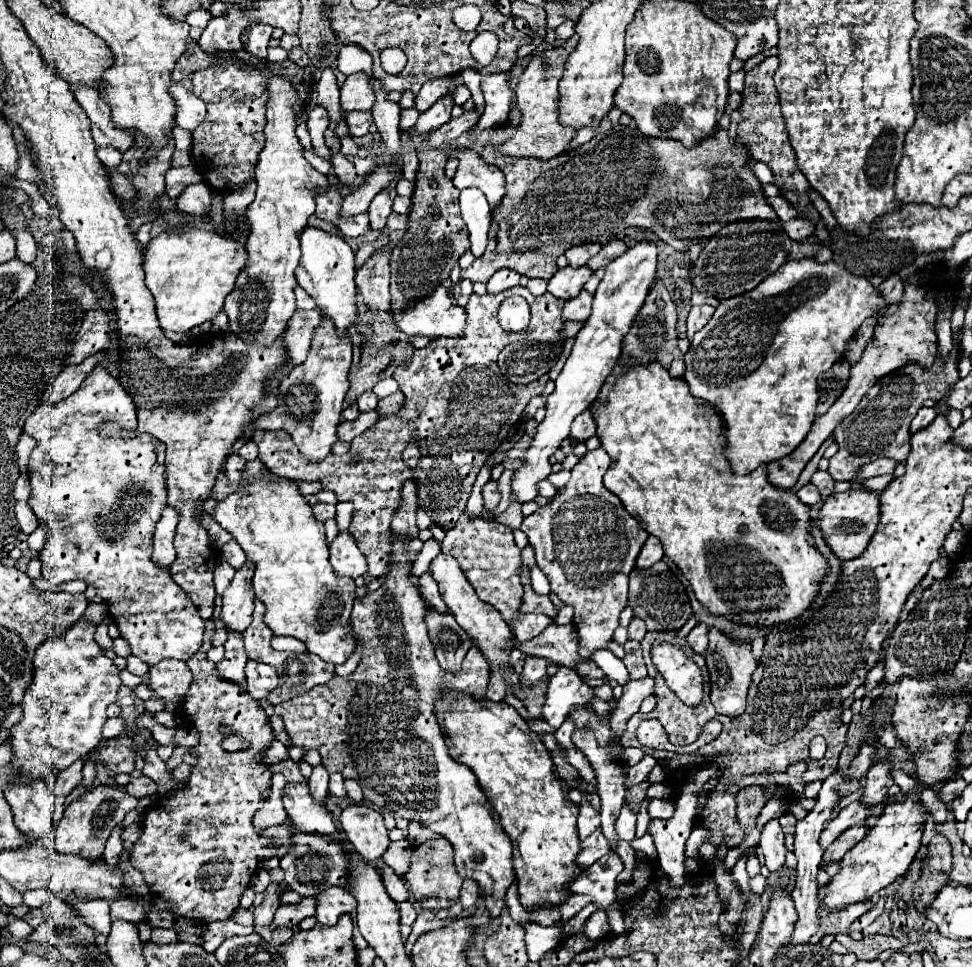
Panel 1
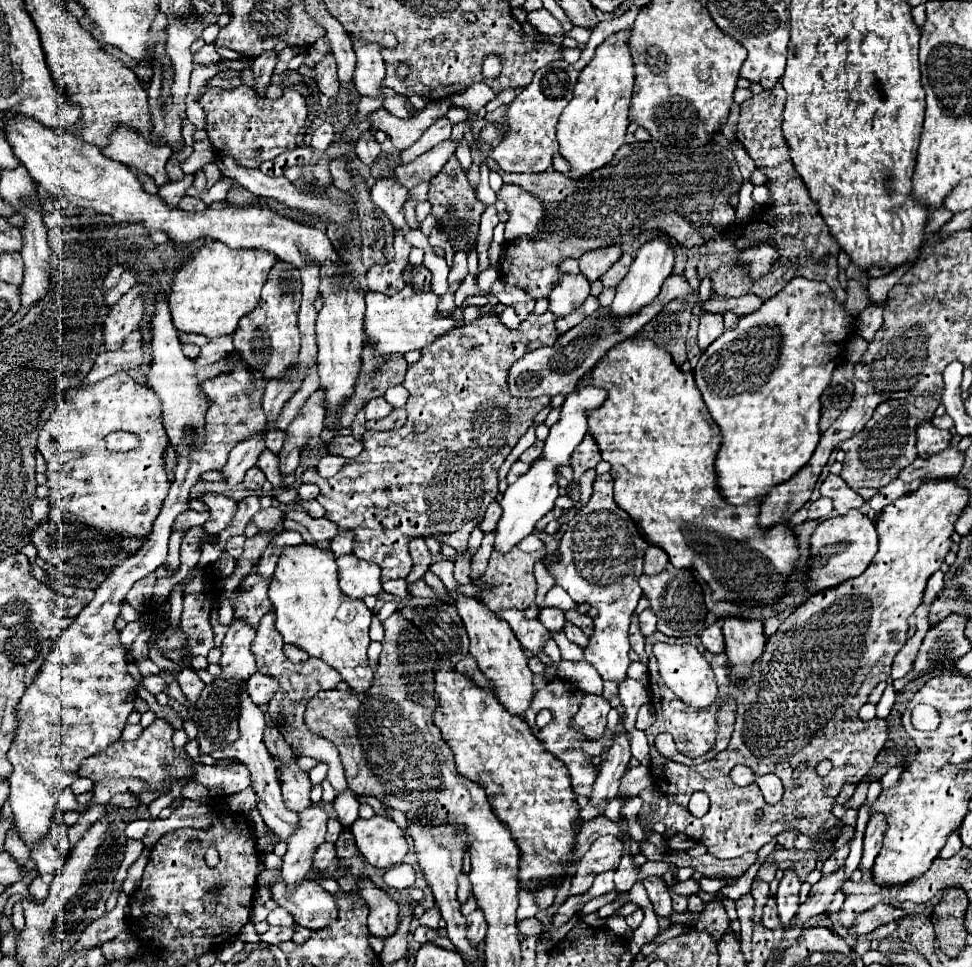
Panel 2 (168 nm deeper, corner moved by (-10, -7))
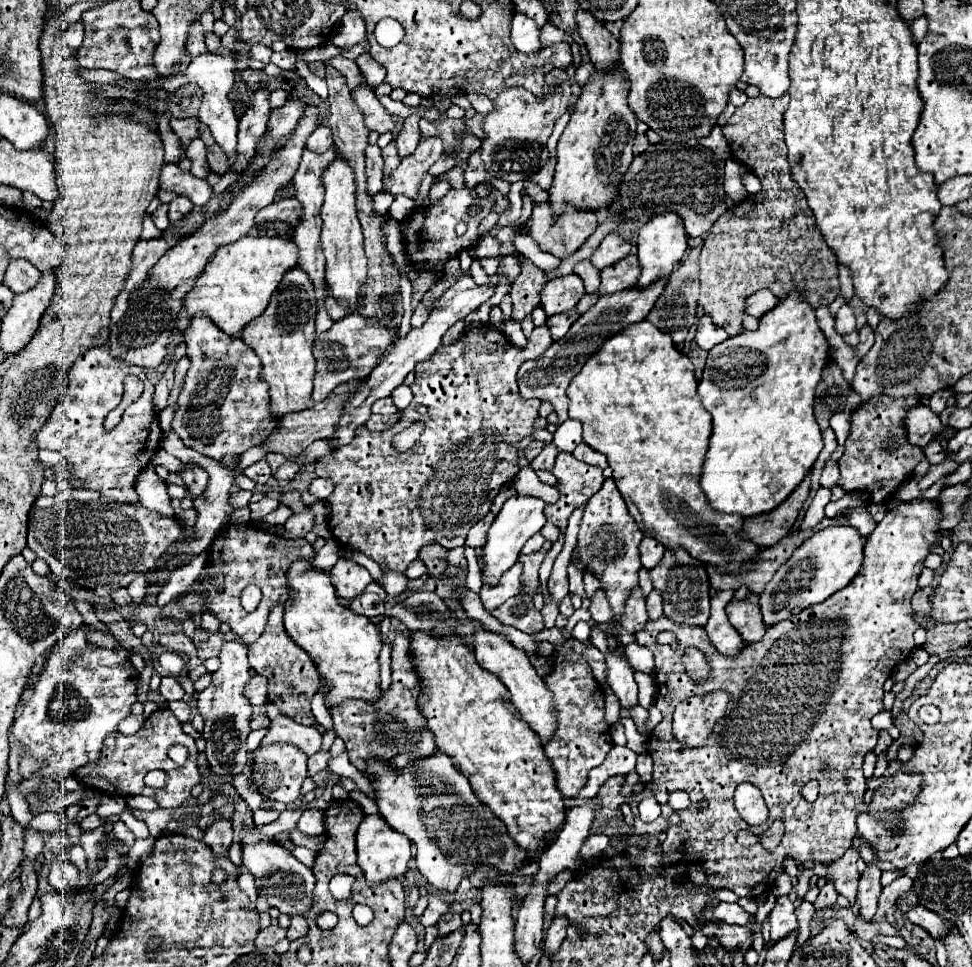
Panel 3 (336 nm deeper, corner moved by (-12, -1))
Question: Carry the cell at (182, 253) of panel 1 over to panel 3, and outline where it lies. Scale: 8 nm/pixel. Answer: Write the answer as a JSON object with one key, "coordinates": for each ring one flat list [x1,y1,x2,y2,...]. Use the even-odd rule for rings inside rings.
{"coordinates":[[242,236,234,244,218,248,184,298,186,316,194,318,200,312,208,316,224,334,240,334,244,324,266,310,270,294,280,284,282,274,296,266,296,256,296,244,292,240,282,240,280,236]]}

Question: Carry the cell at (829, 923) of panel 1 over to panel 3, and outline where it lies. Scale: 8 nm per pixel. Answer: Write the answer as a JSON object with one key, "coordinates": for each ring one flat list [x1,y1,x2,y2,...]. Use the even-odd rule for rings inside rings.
{"coordinates":[[920,904,908,908,908,912,906,912,904,916,906,916,912,924,918,924,918,926,926,928,926,932,930,932,930,936,940,938,940,940,942,940,942,936,946,936,946,932,952,928,950,922,942,920,936,912,930,912,928,908,924,908,924,906,920,906]]}

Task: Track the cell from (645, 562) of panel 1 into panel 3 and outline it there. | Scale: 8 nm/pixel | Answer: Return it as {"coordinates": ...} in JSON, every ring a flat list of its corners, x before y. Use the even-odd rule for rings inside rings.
{"coordinates":[[644,536,642,544,640,544,640,560,642,560,642,566,644,566,646,570,654,568,654,566,662,560,664,550,666,550,666,548,664,548,658,540,654,540,654,538,650,538,650,536]]}

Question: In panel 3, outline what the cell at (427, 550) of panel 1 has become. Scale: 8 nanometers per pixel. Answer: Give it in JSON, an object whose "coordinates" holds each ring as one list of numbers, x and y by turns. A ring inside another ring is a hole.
{"coordinates":[[394,572,394,574,384,574,382,576,382,580,378,580,382,586,384,586,384,590,390,594,390,596,400,596,402,592,406,592,406,588,408,588,408,578,404,576,404,574,398,574,398,572]]}

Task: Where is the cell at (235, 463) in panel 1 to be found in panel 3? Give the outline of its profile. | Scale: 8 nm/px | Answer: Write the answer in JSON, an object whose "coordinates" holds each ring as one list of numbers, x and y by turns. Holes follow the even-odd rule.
{"coordinates":[[260,460,260,462,256,462,256,464,252,464,252,466,248,466,246,470,244,470,244,474,250,478,250,480,254,480,256,484,266,484,266,480,270,478,270,466,268,466,268,462,266,460]]}

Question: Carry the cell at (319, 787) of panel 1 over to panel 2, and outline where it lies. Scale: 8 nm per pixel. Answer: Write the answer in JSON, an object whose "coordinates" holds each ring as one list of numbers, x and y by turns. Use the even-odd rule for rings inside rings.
{"coordinates":[[312,806,300,816,300,826,298,830,286,840,286,854,284,854,284,864,282,864,282,874,288,884,288,888,296,888,312,868,312,858,316,848,324,842,326,834,326,822,328,814,324,808]]}

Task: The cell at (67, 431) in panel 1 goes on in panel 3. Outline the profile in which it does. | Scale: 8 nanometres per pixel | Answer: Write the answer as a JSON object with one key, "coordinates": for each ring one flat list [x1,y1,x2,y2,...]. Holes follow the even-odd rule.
{"coordinates":[[108,346,92,348,72,364,68,390,55,405,48,422,38,432,36,444,38,448,60,452,68,462,72,478,82,482,80,488,100,492,100,498,108,502,136,504,136,478,158,452,162,438,162,428,158,424,152,396,154,384,144,376,142,368,130,366,110,356],[130,374,142,380,144,392,136,402,128,406,128,410,122,414,120,424,106,432,102,422,106,414,122,402,124,378]]}

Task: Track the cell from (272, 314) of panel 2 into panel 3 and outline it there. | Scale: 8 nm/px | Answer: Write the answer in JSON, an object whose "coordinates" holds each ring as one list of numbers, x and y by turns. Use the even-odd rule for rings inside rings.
{"coordinates":[[290,268,264,314,254,318,242,330,242,340,256,352,262,362,262,378,270,386,270,408,274,416,284,416,286,412,300,412,310,408,312,378,316,374,316,360,312,354,314,344,314,288,310,288,310,278,300,268]]}

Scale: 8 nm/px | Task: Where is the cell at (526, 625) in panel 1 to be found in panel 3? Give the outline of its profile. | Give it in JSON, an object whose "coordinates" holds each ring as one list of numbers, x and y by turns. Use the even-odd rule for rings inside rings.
{"coordinates":[[518,594,518,596,508,598,502,606,492,610,492,616,498,618,502,624,514,626,514,628,528,632,528,634,540,632,544,628,542,614,534,608,532,598,526,594]]}

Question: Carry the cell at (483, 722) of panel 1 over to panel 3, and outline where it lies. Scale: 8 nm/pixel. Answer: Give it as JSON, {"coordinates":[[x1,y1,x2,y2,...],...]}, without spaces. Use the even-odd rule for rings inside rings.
{"coordinates":[[414,632,410,648,414,668,422,680,418,704,428,718,428,728,436,738,438,750,450,756,454,768,470,780,474,794,506,824,510,838,528,854,530,862,536,862,538,854,548,848,548,836,558,834,566,820,564,796,556,786,556,772,544,754,540,736,520,720,518,710,508,700,506,686,478,666,474,652,458,636,434,638,424,632]]}

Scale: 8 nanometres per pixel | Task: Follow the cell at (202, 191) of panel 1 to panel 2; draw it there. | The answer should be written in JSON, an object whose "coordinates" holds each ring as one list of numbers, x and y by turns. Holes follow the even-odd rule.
{"coordinates":[[184,196,178,206,180,206,182,210,188,210,188,212,202,212,202,210,208,208,200,198,190,198,190,196]]}

